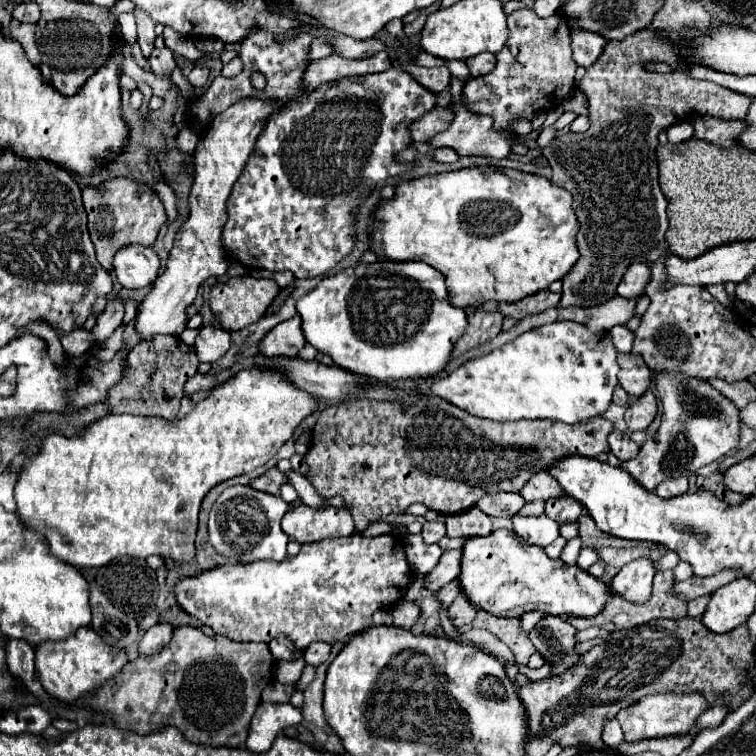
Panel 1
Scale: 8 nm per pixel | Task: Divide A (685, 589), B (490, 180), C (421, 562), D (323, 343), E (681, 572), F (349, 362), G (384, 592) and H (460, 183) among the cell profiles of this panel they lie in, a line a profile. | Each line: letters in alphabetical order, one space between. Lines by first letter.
A
B H
C
D F
E
G

